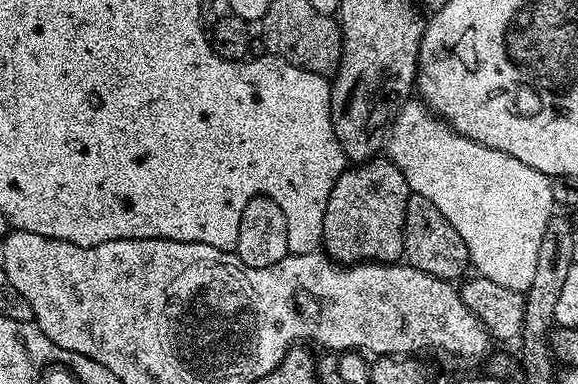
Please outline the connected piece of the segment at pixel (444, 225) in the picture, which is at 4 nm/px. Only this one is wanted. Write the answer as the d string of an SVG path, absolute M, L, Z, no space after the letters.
M416 193L408 196L405 207L403 257L406 264L417 271L425 271L425 275L433 275L437 279L452 283L466 278L472 268L469 247L465 247L465 239L461 239L461 235L453 231L453 223L449 223L449 219L445 219L445 215L441 215L441 211L433 207L428 197Z

